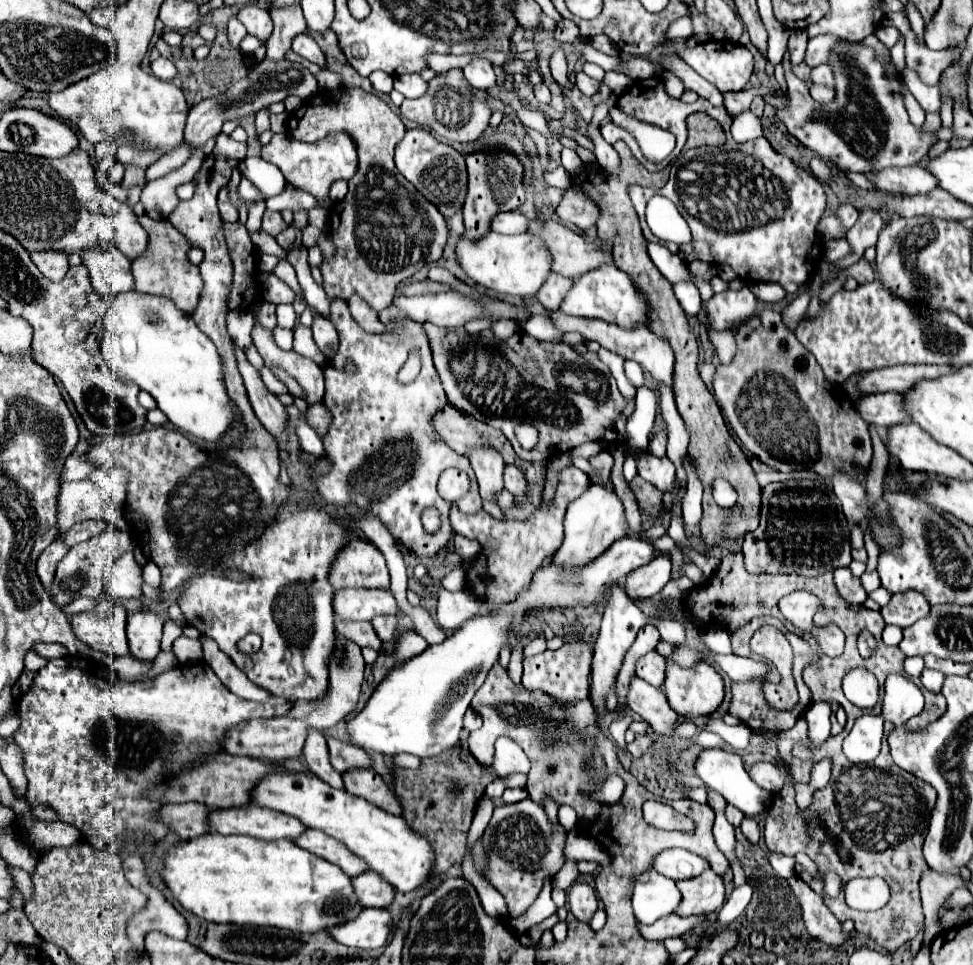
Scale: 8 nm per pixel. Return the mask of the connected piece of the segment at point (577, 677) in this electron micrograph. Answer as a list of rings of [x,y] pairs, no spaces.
[[[566,642],[558,650],[544,650],[542,654],[524,658],[522,684],[528,690],[542,690],[548,696],[552,696],[554,700],[568,706],[572,702],[588,698],[590,662],[592,662],[592,646],[590,646],[590,642]]]

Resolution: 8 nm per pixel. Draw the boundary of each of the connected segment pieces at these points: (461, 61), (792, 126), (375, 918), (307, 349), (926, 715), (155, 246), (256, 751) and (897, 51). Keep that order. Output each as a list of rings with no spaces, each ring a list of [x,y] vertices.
[[[430,54],[428,64],[436,72],[448,72],[452,68],[464,68],[472,58],[480,58],[480,54],[464,54],[464,56],[454,56],[454,54]]]
[[[838,44],[832,54],[830,54],[830,62],[828,62],[834,70],[836,80],[840,80],[838,88],[836,88],[836,100],[830,104],[818,104],[812,100],[812,96],[808,94],[808,88],[804,82],[800,82],[800,78],[796,78],[790,70],[790,52],[786,50],[782,66],[784,66],[784,76],[788,82],[788,108],[778,110],[778,118],[786,124],[788,132],[792,136],[796,136],[804,146],[808,146],[810,150],[814,150],[824,162],[832,162],[838,166],[838,170],[842,172],[862,172],[862,174],[870,174],[872,170],[882,170],[882,168],[890,168],[890,166],[914,166],[918,164],[928,148],[936,142],[934,134],[930,132],[922,132],[920,128],[916,128],[910,118],[908,112],[902,104],[902,82],[898,78],[888,78],[886,76],[886,68],[876,60],[872,48],[864,48],[858,44]]]
[[[364,908],[348,926],[336,926],[330,934],[344,946],[382,948],[392,930],[392,916],[384,908]]]
[[[296,324],[294,328],[294,350],[310,360],[314,360],[320,368],[326,366],[328,358],[320,352],[320,348],[316,346],[314,338],[312,338],[312,330],[308,326],[302,326],[302,324]]]
[[[911,677],[911,680],[916,682],[916,685],[920,686],[921,691],[924,692],[924,696],[926,696],[926,706],[924,706],[922,714],[910,718],[908,724],[914,724],[914,730],[924,730],[928,724],[936,722],[936,720],[944,714],[944,710],[946,710],[946,700],[944,700],[942,694],[928,692],[926,688],[922,687],[923,685],[919,677]]]
[[[140,216],[144,230],[150,234],[150,250],[146,256],[132,262],[136,290],[146,294],[164,294],[166,298],[172,298],[176,306],[180,306],[180,310],[184,310],[186,314],[194,314],[204,282],[200,278],[198,266],[194,266],[188,260],[190,243],[169,221],[165,220],[167,219],[154,221],[148,216]]]
[[[336,636],[334,646],[342,648],[342,658],[330,656],[328,662],[328,690],[318,700],[298,700],[294,708],[284,718],[274,720],[252,720],[242,722],[240,726],[232,728],[224,740],[224,748],[228,754],[234,756],[250,756],[258,760],[270,760],[270,762],[282,762],[286,758],[300,758],[302,746],[306,740],[306,734],[310,728],[316,728],[324,732],[326,728],[336,726],[346,714],[350,714],[358,702],[360,686],[362,686],[362,672],[364,672],[364,658],[360,652],[360,646],[356,646],[352,640],[344,636]]]
[[[900,34],[900,40],[890,48],[890,54],[892,54],[892,62],[902,72],[906,68],[906,62],[904,62],[904,34]]]

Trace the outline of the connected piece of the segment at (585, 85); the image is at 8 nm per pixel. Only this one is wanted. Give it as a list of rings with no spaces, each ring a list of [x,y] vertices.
[[[581,71],[576,74],[576,86],[582,90],[584,96],[594,96],[594,94],[598,92],[600,82],[594,80],[594,78],[590,78],[590,76],[586,76],[586,74]]]

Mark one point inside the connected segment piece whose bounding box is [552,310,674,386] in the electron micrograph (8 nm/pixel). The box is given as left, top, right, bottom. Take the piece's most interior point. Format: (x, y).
(653, 353)

